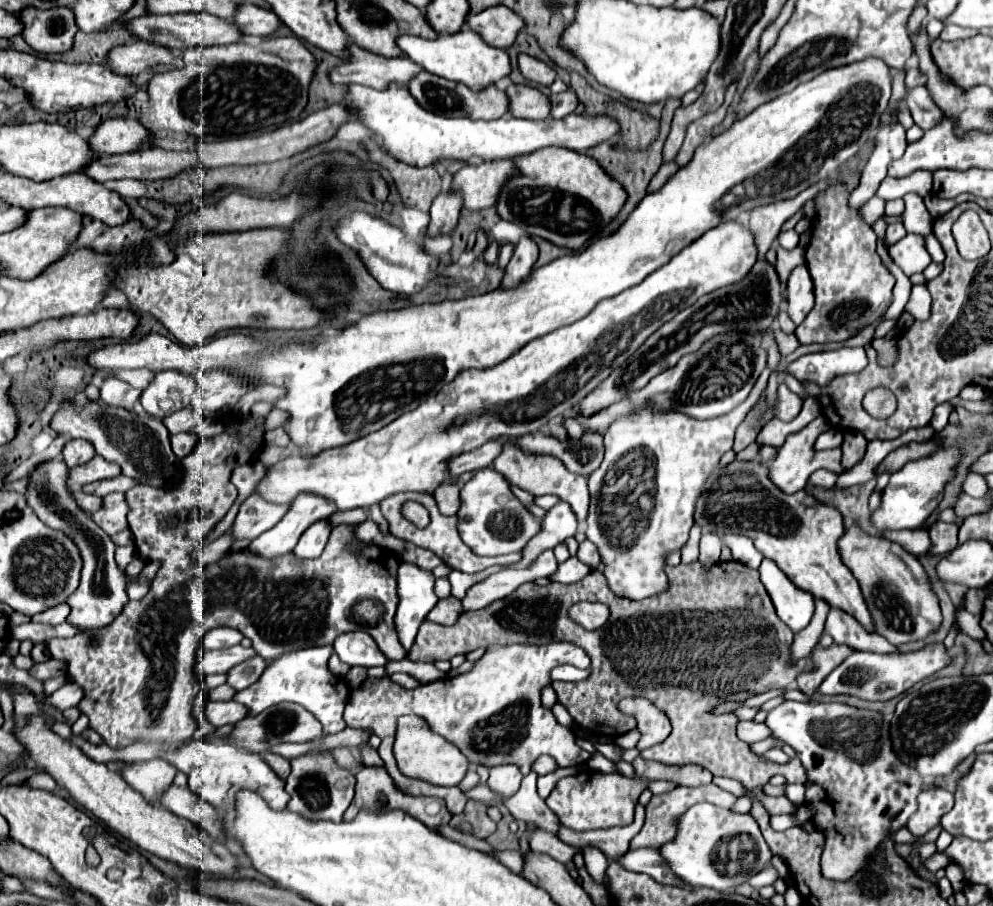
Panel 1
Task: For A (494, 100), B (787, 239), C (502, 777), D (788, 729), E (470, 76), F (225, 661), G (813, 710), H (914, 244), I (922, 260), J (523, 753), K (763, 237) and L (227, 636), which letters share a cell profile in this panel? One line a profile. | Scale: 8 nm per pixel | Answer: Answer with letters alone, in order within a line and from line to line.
A
B
C
D G
E
F
H I
J
K
L

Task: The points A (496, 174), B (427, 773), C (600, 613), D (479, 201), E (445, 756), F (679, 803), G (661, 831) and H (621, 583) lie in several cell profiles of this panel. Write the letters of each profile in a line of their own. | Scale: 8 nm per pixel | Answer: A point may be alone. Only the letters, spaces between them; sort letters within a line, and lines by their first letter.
A D
B E
C
F G
H

